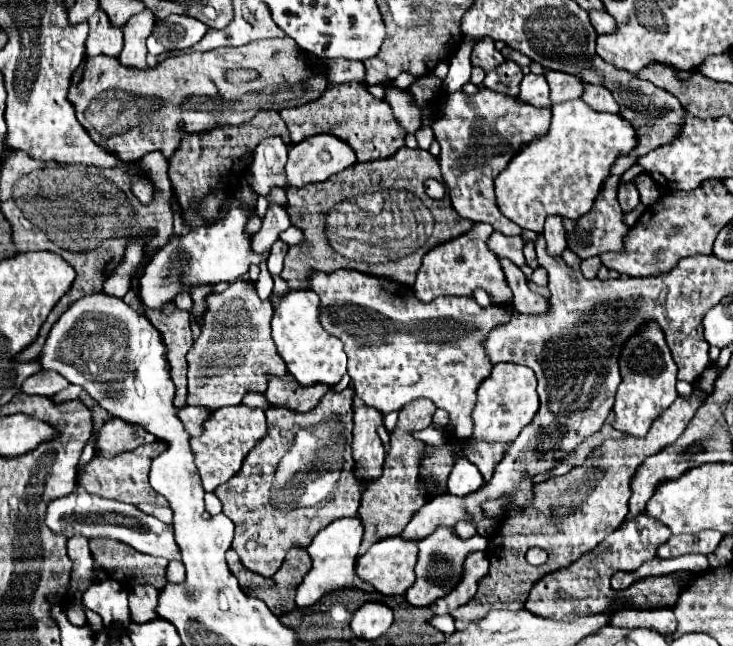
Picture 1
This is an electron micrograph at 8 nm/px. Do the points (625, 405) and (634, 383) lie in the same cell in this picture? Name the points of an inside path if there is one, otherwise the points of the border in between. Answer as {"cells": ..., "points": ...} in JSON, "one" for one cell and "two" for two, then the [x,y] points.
{"cells":"one","points":[[634,395]]}

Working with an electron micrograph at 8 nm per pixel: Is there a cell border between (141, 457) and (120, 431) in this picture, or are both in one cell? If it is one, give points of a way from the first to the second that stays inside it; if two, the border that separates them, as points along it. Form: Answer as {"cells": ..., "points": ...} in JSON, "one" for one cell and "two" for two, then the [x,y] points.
{"cells":"two","points":[[97,451],[112,457],[120,452],[135,450],[140,446],[157,441]]}

